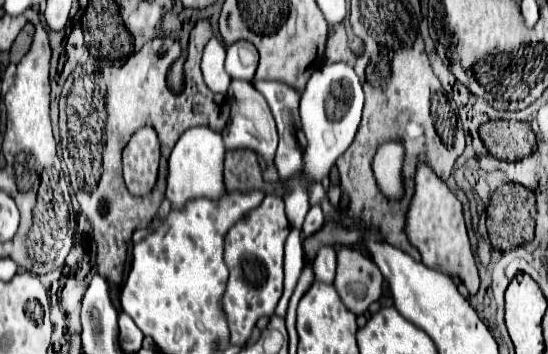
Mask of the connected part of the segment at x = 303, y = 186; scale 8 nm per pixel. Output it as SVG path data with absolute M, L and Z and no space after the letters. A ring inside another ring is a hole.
M347 63L325 65L323 69L315 71L307 81L299 105L301 129L305 131L307 137L307 147L303 149L303 171L281 183L285 189L283 195L285 213L293 227L301 229L303 219L309 211L309 187L327 177L337 157L345 153L347 147L353 143L353 137L361 121L361 109L363 109L363 89L353 67L349 67Z

